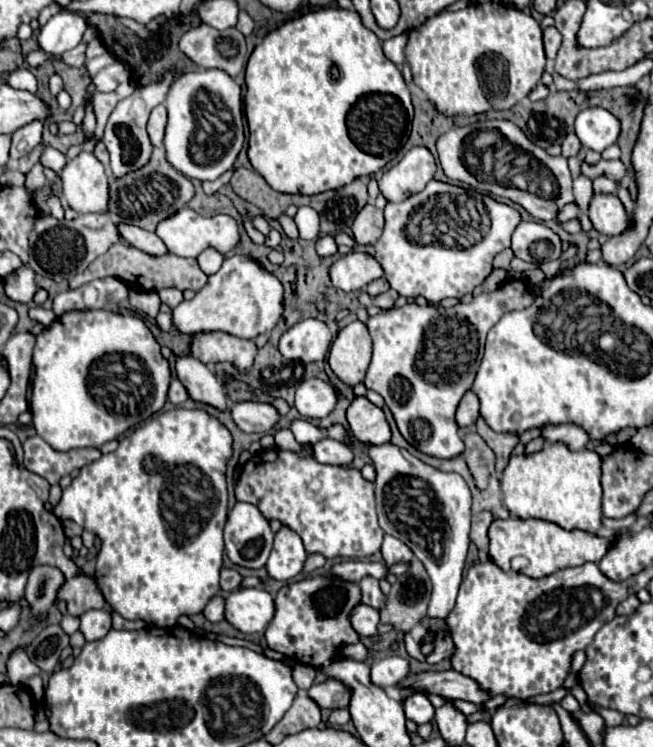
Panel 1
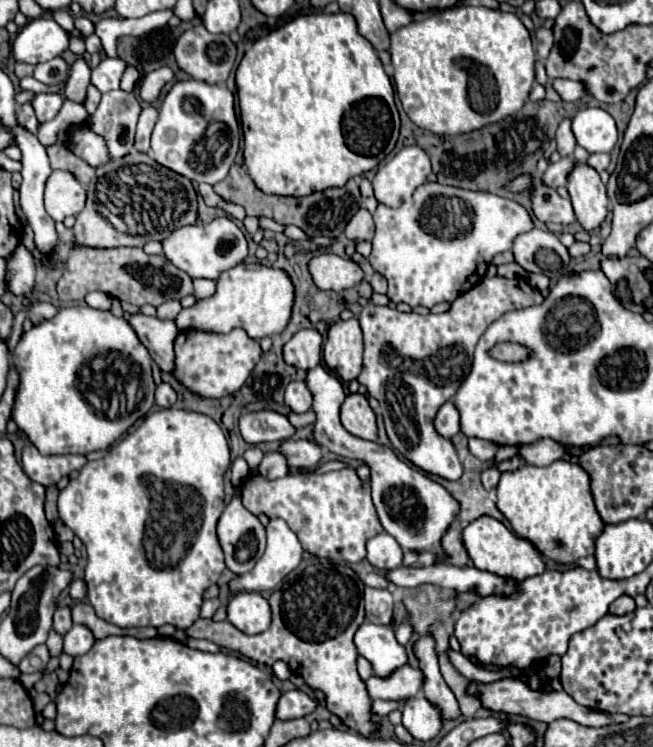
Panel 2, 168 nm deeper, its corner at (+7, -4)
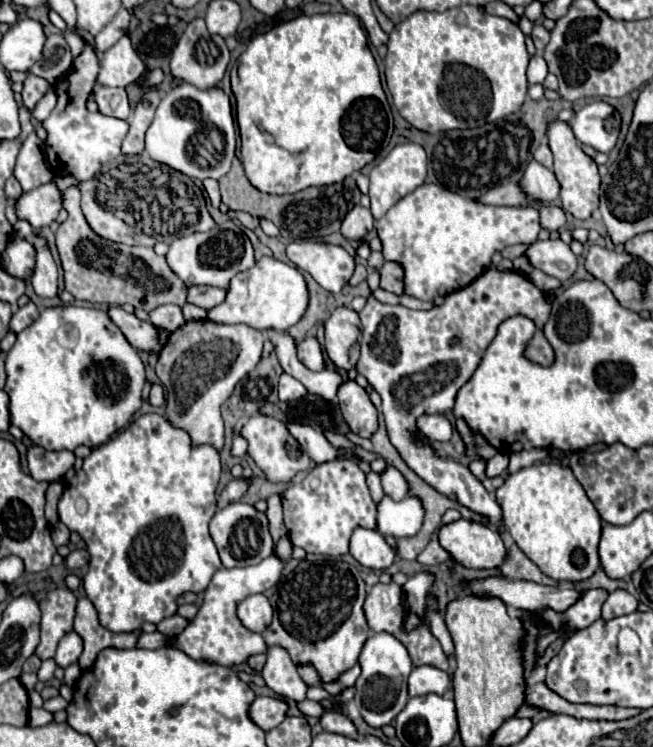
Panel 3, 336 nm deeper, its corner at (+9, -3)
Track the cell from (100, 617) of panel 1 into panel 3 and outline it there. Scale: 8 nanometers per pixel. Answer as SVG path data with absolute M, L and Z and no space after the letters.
M70 632L68 636L64 636L64 638L60 640L54 660L56 660L56 664L58 664L60 668L68 668L70 664L78 662L80 654L82 654L82 638L80 638L76 632Z

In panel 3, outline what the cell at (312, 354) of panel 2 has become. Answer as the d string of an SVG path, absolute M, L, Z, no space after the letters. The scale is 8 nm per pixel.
M304 338L300 344L298 344L298 356L300 356L300 362L314 370L314 372L320 372L324 370L324 358L322 358L322 348L318 344L316 338Z

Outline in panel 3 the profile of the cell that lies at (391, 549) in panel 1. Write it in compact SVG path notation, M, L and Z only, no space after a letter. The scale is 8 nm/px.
M356 528L350 538L350 554L366 568L370 570L388 570L396 554L394 550L386 544L386 540L376 532L368 528Z

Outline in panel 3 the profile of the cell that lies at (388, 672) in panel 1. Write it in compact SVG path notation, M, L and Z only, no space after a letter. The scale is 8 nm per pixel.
M432 666L414 668L408 678L408 688L410 688L410 696L422 696L422 694L442 696L452 688L450 674L440 668L432 668Z

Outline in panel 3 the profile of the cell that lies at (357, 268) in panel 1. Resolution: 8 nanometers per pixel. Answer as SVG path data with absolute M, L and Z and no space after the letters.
M298 240L288 244L288 258L308 272L324 290L338 294L354 272L354 258L336 244Z

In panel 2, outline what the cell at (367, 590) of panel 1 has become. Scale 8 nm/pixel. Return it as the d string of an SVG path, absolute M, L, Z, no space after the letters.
M364 589L364 601L366 601L366 619L378 625L390 625L392 623L392 595L388 589Z

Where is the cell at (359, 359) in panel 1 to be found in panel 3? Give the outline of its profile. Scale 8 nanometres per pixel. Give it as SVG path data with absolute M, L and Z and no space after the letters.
M340 306L324 322L324 346L330 360L338 368L350 370L352 366L356 366L360 356L360 334L360 318L352 308Z

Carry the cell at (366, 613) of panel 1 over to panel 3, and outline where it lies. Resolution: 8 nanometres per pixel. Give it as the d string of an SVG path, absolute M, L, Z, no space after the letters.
M378 632L366 640L366 644L360 652L358 664L362 668L362 674L358 676L358 680L354 684L356 694L354 694L352 704L358 708L362 720L368 726L382 728L382 726L390 724L404 710L404 706L410 698L408 696L408 674L412 672L412 662L410 662L408 650L392 634Z

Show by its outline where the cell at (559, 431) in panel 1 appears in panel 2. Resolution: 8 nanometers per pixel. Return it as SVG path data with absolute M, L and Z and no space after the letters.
M540 439L530 445L520 447L520 455L530 465L550 465L552 461L562 459L566 453L564 445L560 445L554 439Z

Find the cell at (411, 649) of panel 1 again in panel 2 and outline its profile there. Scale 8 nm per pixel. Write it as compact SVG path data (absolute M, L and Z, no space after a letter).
M382 699L372 701L372 709L374 709L374 713L378 713L378 717L388 717L390 711L394 711L398 707L400 707L398 701L382 701Z

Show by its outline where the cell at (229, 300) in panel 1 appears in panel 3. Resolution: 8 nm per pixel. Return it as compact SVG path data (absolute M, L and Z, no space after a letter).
M264 256L254 268L240 272L232 278L224 304L208 310L208 318L218 324L246 324L256 330L294 326L308 308L308 284L304 276L290 264Z

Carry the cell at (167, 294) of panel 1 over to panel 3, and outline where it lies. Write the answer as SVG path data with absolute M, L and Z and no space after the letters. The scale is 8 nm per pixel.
M164 304L156 310L150 312L150 322L156 326L156 328L164 328L168 332L174 332L176 328L184 326L186 320L182 316L182 308L176 306L176 304Z

